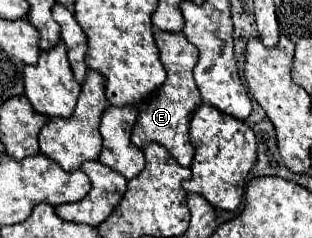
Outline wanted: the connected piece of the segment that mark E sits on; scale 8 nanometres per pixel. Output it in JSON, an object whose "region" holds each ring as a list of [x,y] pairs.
{"region":[[[156,31],[154,33],[156,45],[160,49],[160,61],[164,63],[164,69],[168,73],[164,85],[146,101],[140,103],[140,113],[132,131],[132,143],[136,147],[144,147],[150,143],[160,143],[168,153],[182,165],[190,167],[194,159],[194,147],[190,145],[188,139],[188,127],[194,111],[200,107],[202,97],[196,87],[196,81],[192,77],[194,63],[198,61],[198,49],[182,35],[182,33],[166,33],[166,31]]]}

